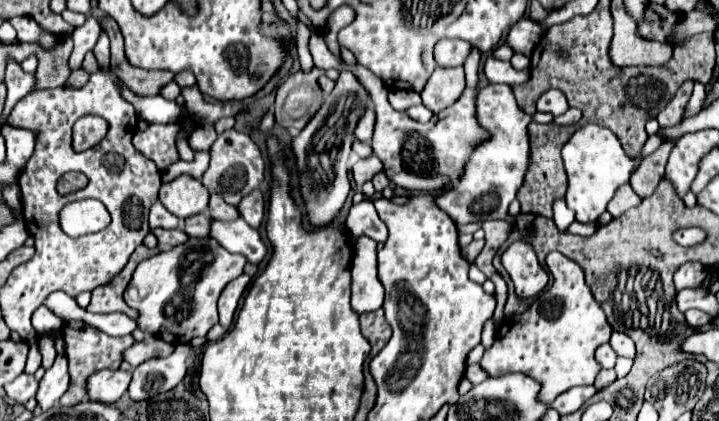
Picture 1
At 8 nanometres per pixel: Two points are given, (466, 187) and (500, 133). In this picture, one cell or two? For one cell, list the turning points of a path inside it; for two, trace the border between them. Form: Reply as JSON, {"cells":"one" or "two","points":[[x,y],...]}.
{"cells":"one","points":[[484,158]]}

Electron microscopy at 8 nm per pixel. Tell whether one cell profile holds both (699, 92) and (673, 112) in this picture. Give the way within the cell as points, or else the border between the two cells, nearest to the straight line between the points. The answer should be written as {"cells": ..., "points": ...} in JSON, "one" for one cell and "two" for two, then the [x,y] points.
{"cells":"two","points":[[684,118],[685,108],[687,107],[687,104],[693,92],[694,81]]}

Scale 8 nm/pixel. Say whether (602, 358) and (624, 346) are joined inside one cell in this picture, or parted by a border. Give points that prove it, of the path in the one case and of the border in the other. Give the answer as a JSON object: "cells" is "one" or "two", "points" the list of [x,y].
{"cells":"two","points":[[609,343],[611,345],[611,348],[613,348],[613,350],[618,354],[618,357]]}

